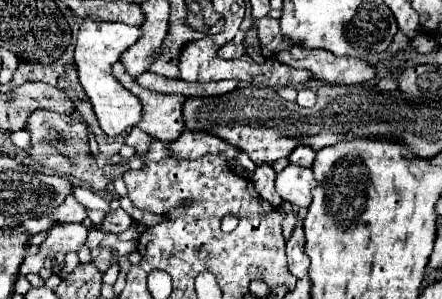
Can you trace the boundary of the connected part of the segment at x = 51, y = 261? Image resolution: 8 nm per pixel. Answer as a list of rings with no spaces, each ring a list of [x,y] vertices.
[[[54,223],[46,231],[46,239],[38,245],[38,253],[32,255],[30,259],[24,259],[20,273],[38,273],[46,261],[52,271],[60,271],[60,265],[56,263],[56,253],[68,253],[68,251],[78,251],[78,247],[86,241],[88,229],[82,223]]]

